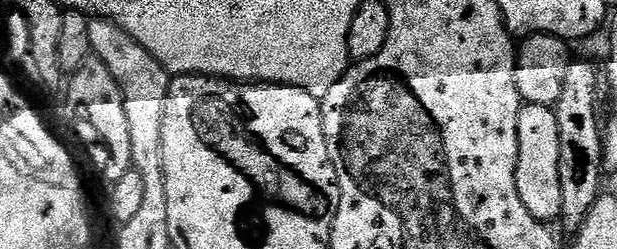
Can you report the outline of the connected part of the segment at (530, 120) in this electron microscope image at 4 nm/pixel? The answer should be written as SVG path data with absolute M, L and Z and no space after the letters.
M525 104L519 110L519 162L515 166L515 186L519 186L519 198L523 198L523 206L527 206L527 210L531 210L531 214L536 220L542 222L556 221L561 215L561 207L563 206L563 193L559 187L559 122L557 121L557 113L550 105L547 104Z

